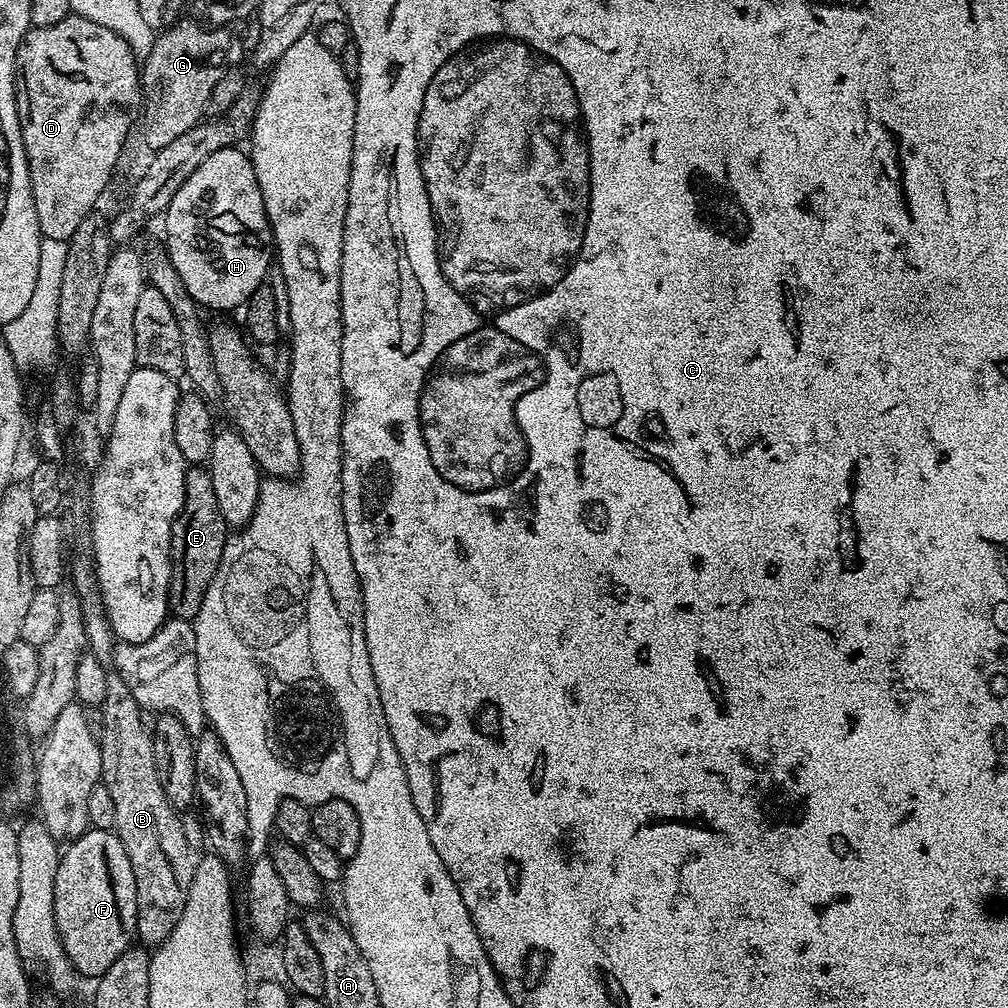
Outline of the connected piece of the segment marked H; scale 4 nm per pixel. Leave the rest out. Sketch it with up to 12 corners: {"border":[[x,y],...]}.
{"border":[[214,150],[162,216],[204,310],[243,309],[274,264],[251,155]]}

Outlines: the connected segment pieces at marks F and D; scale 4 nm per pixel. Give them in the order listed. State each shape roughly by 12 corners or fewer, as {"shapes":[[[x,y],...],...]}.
{"shapes":[[[115,831],[63,849],[54,920],[98,978],[137,935],[134,870]],[[29,28],[16,109],[45,240],[72,239],[142,100],[114,30]]]}

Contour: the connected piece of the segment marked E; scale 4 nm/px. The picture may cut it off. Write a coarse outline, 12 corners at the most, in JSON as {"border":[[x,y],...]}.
{"border":[[207,467],[184,474],[168,610],[195,621],[230,529]]}

